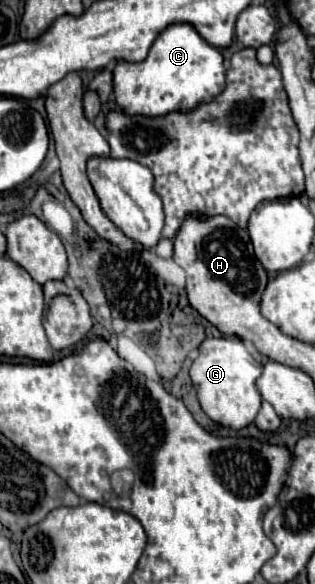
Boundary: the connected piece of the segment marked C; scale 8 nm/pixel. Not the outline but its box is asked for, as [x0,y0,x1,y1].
[114,23,226,117]

